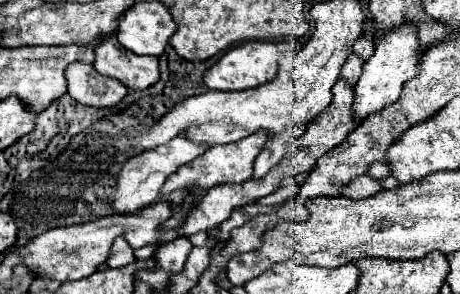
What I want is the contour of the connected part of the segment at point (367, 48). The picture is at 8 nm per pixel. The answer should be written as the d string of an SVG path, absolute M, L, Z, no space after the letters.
M360 36L356 40L356 44L354 44L354 54L356 56L362 56L364 60L368 60L372 56L372 52L374 52L374 42L368 40L366 36Z

